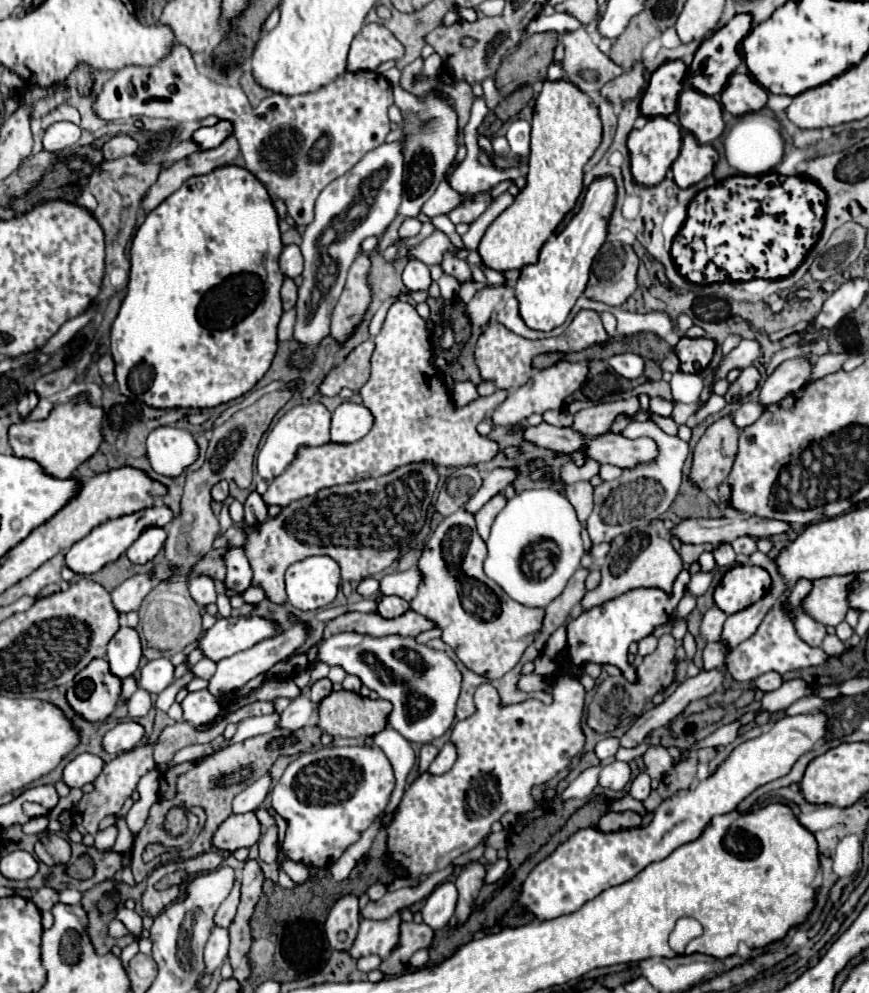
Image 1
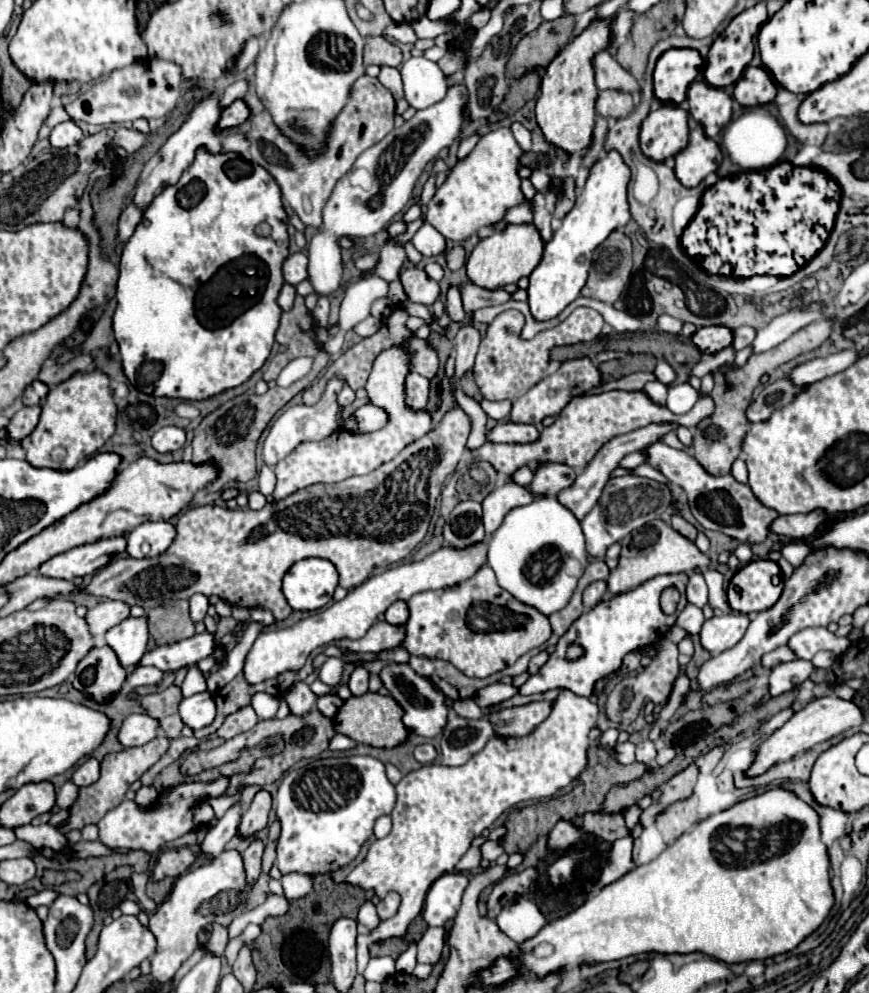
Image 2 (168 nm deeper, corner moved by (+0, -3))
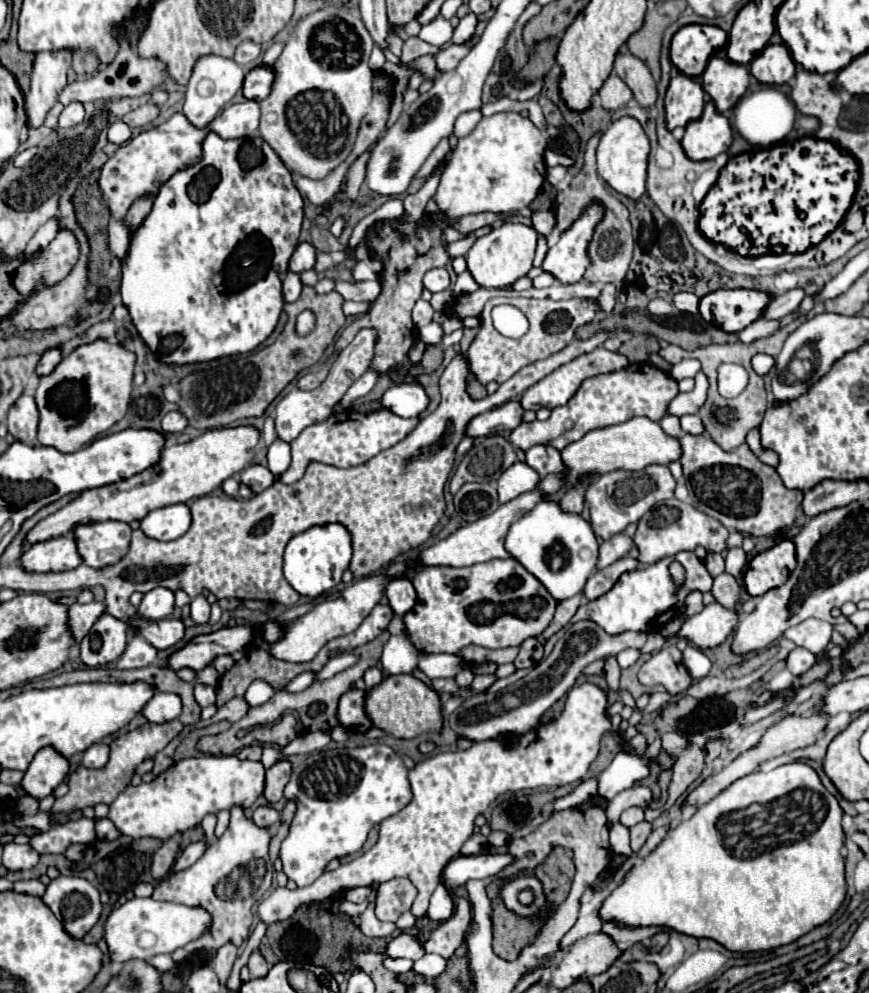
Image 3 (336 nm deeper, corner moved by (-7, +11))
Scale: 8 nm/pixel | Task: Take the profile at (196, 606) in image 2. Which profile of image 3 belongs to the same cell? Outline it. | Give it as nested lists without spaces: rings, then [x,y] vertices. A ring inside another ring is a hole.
[[[198,595],[196,599],[192,599],[192,603],[190,603],[190,617],[196,623],[206,623],[208,621],[208,617],[210,617],[210,603],[206,601],[204,595]]]

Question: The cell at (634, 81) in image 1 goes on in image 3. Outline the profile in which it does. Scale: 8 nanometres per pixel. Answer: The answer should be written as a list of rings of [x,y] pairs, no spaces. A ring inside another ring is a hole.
[[[612,73],[612,75],[604,81],[604,85],[600,87],[598,97],[600,97],[604,109],[616,111],[616,109],[628,105],[628,101],[632,99],[632,93],[630,93],[630,87],[628,87],[618,75]]]

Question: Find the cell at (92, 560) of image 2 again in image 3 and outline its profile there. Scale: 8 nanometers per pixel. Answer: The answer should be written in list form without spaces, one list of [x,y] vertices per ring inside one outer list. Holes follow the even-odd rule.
[[[56,537],[32,545],[22,553],[22,567],[26,571],[68,571],[82,563],[78,545],[72,537]]]

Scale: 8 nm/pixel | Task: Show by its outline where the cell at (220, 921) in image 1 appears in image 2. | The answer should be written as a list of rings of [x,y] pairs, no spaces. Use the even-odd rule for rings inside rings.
[[[213,925],[213,933],[211,933],[211,939],[209,939],[207,951],[213,953],[213,955],[217,955],[217,957],[223,957],[223,951],[227,947],[227,941],[229,941],[227,929],[221,927],[221,925]]]

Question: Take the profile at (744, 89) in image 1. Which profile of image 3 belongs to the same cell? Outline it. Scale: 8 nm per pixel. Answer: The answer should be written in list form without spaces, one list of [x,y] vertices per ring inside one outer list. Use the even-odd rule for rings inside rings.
[[[768,45],[750,65],[750,73],[766,85],[784,85],[794,71],[792,55],[784,45]]]

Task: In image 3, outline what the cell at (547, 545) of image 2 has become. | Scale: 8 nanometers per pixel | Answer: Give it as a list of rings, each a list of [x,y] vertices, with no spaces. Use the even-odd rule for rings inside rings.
[[[540,499],[534,509],[512,523],[504,547],[510,557],[532,573],[556,601],[580,593],[598,559],[598,541],[590,523],[580,513],[566,513],[554,499]]]

